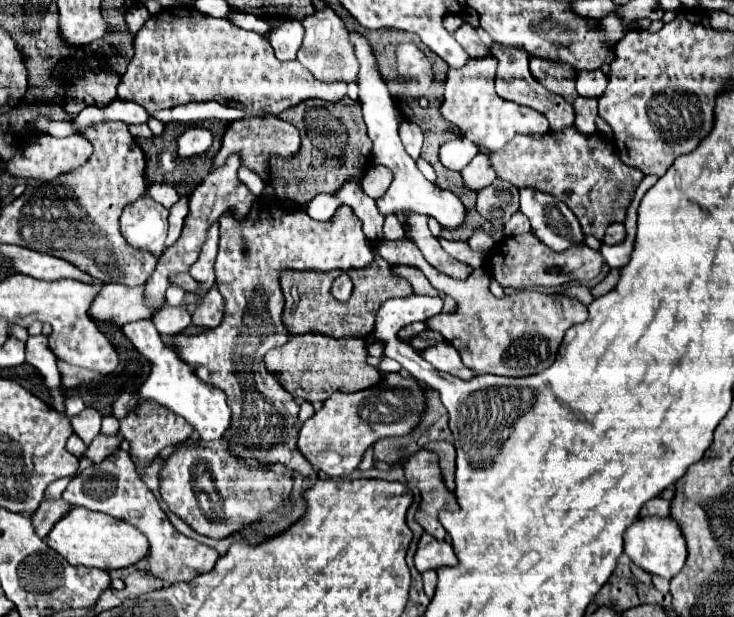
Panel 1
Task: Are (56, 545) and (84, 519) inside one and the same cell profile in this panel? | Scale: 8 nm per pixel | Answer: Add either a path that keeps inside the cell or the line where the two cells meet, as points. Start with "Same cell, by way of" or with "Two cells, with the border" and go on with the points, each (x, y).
Same cell, by way of (74, 538)

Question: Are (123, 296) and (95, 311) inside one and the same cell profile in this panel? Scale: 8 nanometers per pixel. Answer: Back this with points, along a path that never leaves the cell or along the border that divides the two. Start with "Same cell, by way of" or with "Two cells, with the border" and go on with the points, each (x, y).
Same cell, by way of (109, 300)

